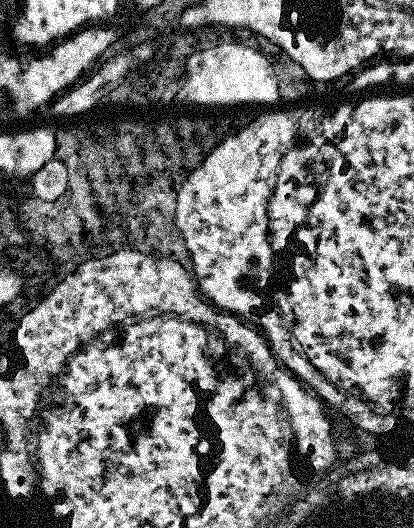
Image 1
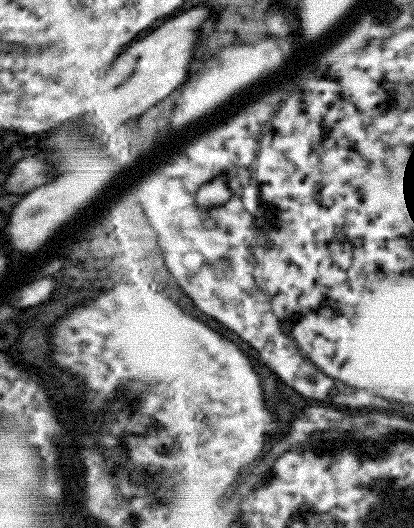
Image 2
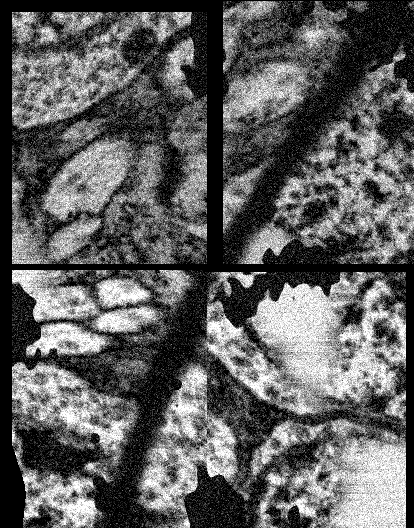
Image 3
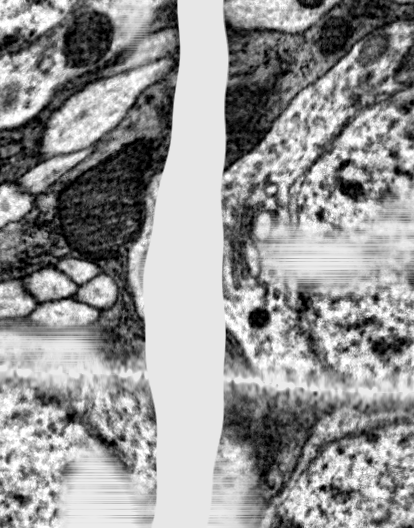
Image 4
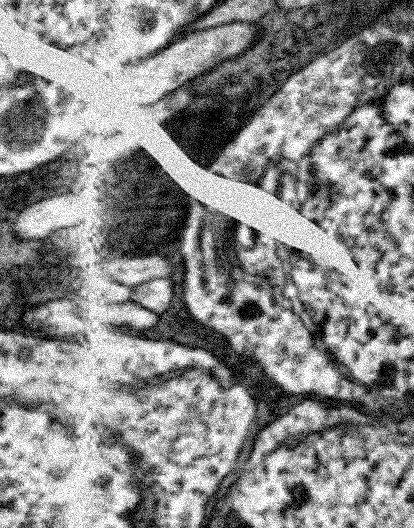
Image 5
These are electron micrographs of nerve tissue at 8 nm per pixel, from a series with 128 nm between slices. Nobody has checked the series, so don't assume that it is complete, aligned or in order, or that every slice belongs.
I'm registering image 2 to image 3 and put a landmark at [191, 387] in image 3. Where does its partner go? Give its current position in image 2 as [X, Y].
[200, 378]

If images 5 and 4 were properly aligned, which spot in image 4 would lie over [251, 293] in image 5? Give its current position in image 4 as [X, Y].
[265, 298]

